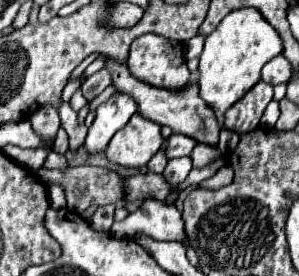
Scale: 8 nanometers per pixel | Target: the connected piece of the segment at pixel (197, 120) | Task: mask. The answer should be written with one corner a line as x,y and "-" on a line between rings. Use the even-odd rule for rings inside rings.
100,54
100,58
104,58
104,68
110,70
112,74
112,86
122,92
128,94
136,100
138,108
140,108
140,116
148,118
156,124
166,124
172,128
172,132
176,134
186,134
190,138
196,138
198,142
206,142
206,144
218,144
218,134
220,134
220,126
216,122
216,116
212,114
212,108
198,96
198,84
194,80
190,80
184,88
180,90
164,90
164,88
156,88
150,84
140,82
138,78
132,78
132,74
128,72
128,68
124,64
120,64
118,60

